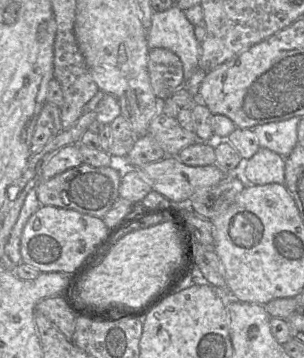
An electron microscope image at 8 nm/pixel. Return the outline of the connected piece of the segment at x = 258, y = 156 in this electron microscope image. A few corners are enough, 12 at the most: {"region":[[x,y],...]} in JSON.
{"region":[[260,147],[245,163],[251,185],[285,184],[285,158]]}

